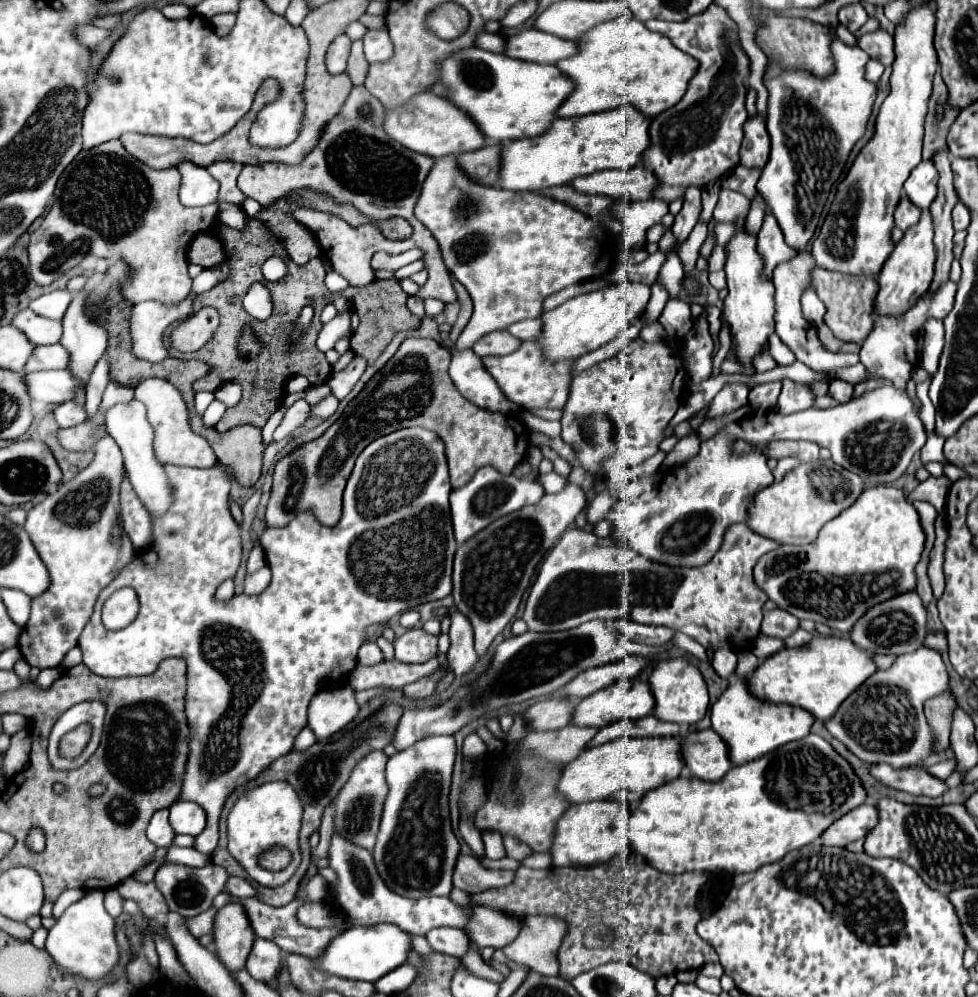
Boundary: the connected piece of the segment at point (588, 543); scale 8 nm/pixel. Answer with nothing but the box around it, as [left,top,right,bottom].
[523,524,779,652]

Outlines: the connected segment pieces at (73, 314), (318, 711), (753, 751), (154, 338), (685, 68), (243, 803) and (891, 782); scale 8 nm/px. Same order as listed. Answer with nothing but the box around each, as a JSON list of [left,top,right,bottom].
[[61,288,107,380],[309,684,359,740],[711,678,815,764],[29,140,219,363],[557,16,699,118],[227,782,303,886],[871,764,947,798]]

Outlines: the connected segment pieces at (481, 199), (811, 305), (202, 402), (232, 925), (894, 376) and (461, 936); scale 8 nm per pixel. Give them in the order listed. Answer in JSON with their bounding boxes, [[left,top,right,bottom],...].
[[415,156,609,352],[803,290,825,326],[195,392,215,414],[215,902,255,972],[861,280,955,388],[427,927,467,958]]

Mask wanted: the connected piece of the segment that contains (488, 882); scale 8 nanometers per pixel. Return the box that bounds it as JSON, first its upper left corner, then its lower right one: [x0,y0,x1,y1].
[453,854,513,894]

